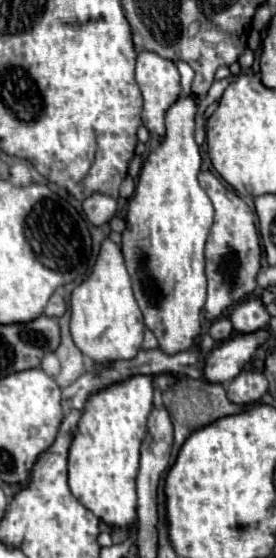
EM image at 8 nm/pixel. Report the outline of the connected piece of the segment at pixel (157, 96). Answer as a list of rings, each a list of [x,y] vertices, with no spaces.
[[[142,51],[136,63],[136,81],[144,97],[142,123],[150,133],[162,137],[164,133],[164,111],[180,95],[180,75],[172,61]]]

